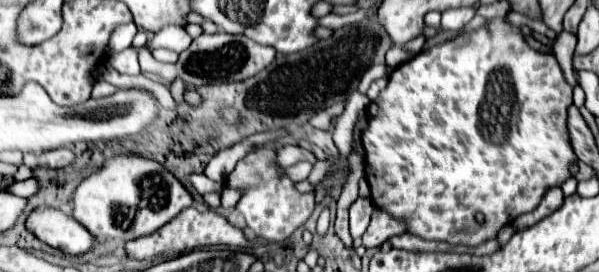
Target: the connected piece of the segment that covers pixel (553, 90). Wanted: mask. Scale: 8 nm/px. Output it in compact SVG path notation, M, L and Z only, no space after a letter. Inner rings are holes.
M494 18L494 20L488 22L486 28L480 28L480 30L476 30L476 32L472 32L472 34L462 34L462 36L458 36L456 40L450 40L450 42L446 42L446 44L442 44L442 46L434 46L434 48L430 48L430 50L422 50L422 52L418 52L414 58L410 58L406 64L400 64L400 66L394 70L394 74L390 76L388 86L380 92L380 96L374 100L374 104L368 106L368 112L366 112L368 128L366 128L366 132L362 134L362 146L364 146L364 164L366 164L366 168L364 168L364 176L366 176L368 184L370 184L372 202L374 202L376 208L388 212L388 214L394 216L396 220L402 220L402 222L406 224L406 232L408 232L408 234L412 234L412 236L420 236L420 238L424 238L424 240L448 242L448 244L452 244L452 246L458 246L458 244L464 244L464 246L478 246L478 244L482 244L482 242L486 242L486 240L492 240L492 238L498 236L498 232L500 232L506 224L512 224L518 216L522 216L522 214L526 214L526 212L532 212L532 210L540 204L540 200L544 198L544 194L546 194L550 188L562 186L568 178L572 178L572 174L570 174L570 166L576 164L578 158L576 158L576 154L572 154L572 144L570 144L568 124L566 124L566 120L568 120L568 108L570 108L570 106L572 106L572 86L566 82L564 72L562 72L562 68L560 68L556 56L550 54L550 52L538 52L538 50L530 48L530 46L526 44L526 40L522 38L520 28L514 28L514 26L506 24L504 18ZM476 212L482 212L482 214L486 216L486 222L484 222L484 224L478 224L478 222L476 222L476 218L474 218Z

